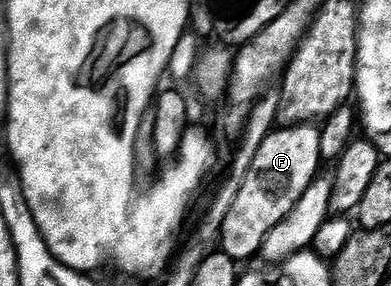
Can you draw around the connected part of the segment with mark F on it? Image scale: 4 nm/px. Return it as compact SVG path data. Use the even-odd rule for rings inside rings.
M313 123L277 127L267 135L263 147L259 147L255 163L251 163L251 171L239 189L230 214L223 221L220 252L238 263L260 254L269 232L279 227L287 215L291 215L303 191L307 191L307 187L318 177L320 169L317 168L323 165L319 151L320 138L321 130Z

